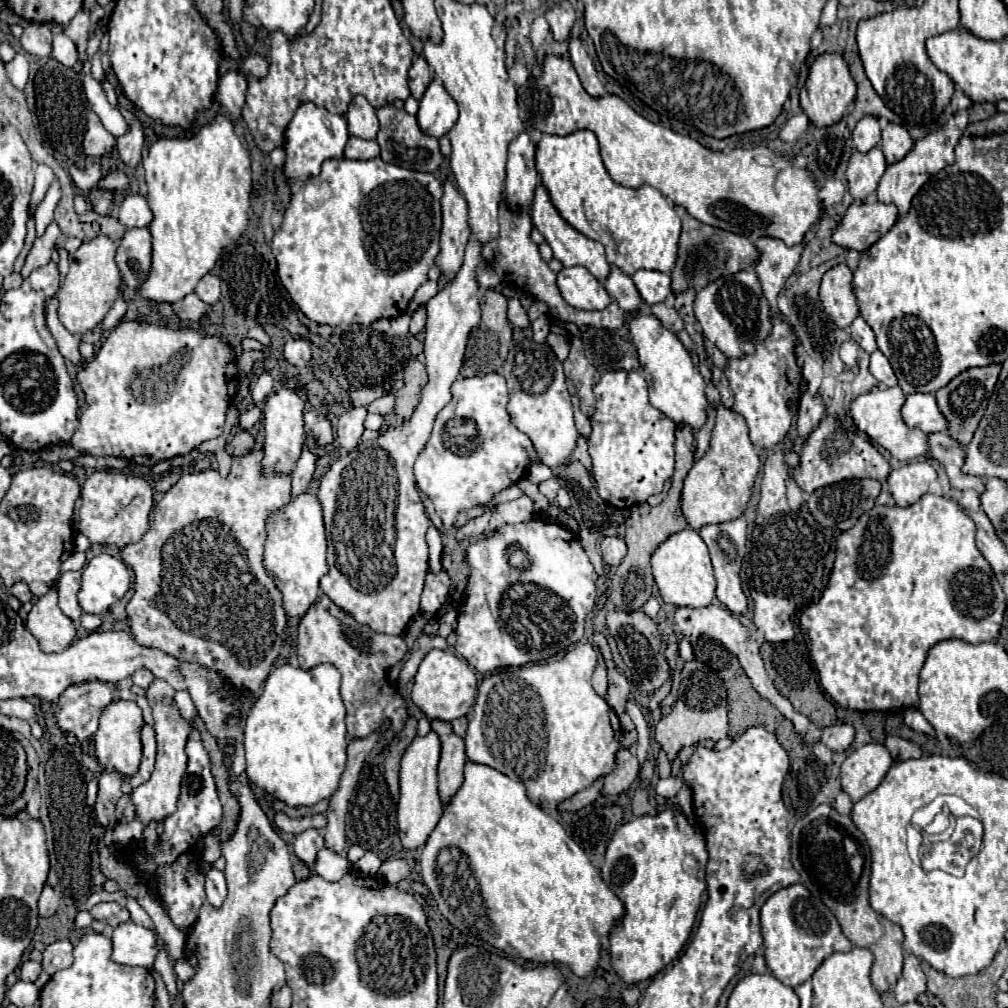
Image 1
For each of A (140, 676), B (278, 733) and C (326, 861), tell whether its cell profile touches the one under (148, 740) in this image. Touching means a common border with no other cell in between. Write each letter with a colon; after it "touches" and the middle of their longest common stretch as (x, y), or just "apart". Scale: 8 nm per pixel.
A: apart
B: apart
C: apart

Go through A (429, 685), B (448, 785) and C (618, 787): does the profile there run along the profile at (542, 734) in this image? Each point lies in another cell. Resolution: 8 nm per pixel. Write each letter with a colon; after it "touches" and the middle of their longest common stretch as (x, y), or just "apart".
A: touches (475, 698)
B: touches (464, 749)
C: touches (615, 764)

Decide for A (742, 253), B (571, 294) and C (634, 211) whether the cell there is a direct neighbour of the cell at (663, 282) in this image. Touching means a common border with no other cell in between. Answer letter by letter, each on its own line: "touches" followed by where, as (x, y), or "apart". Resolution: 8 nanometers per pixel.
A: touches (670, 284)
B: apart
C: touches (651, 269)

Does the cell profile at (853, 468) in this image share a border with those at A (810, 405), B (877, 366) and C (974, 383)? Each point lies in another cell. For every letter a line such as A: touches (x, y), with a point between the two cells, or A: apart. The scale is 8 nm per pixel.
A: touches (813, 430)
B: apart
C: apart

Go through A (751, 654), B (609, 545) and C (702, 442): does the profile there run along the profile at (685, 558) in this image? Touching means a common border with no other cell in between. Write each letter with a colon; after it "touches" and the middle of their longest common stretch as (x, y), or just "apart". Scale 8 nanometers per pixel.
A: touches (694, 608)
B: apart
C: apart

